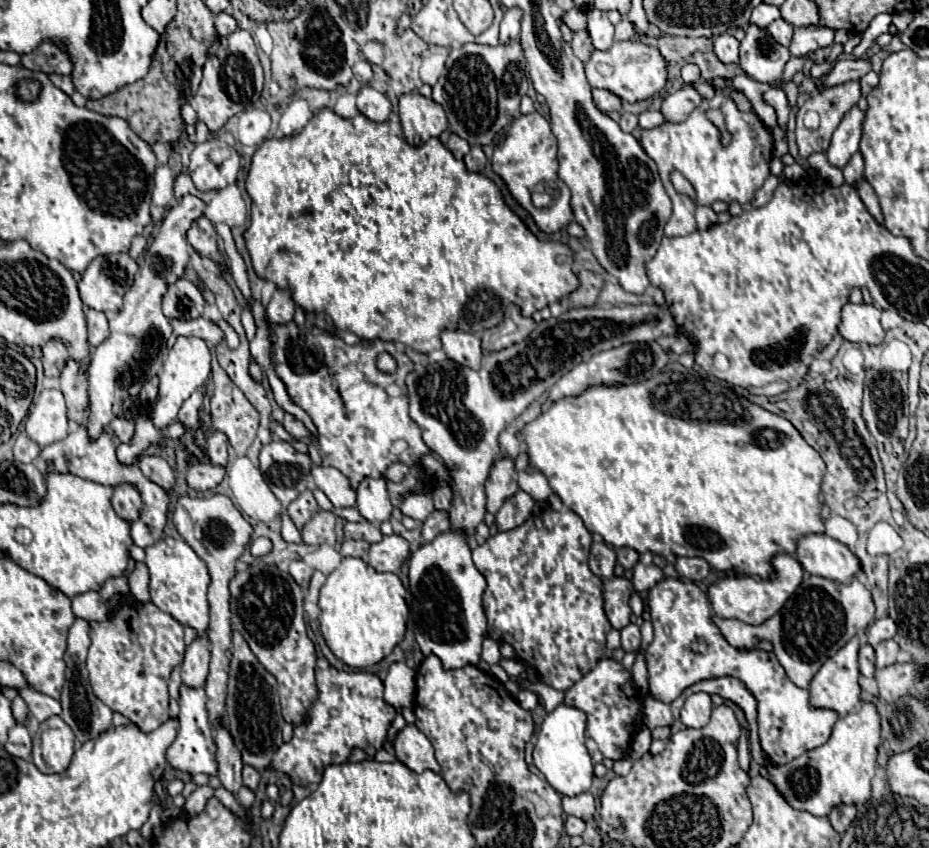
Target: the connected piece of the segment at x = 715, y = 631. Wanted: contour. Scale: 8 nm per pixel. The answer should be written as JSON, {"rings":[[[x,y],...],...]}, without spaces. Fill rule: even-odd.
{"rings":[[[662,579],[648,593],[654,641],[646,649],[650,693],[658,701],[674,701],[686,687],[718,677],[736,677],[758,701],[758,735],[764,753],[776,765],[784,765],[830,739],[840,715],[832,709],[810,705],[810,691],[800,689],[788,677],[772,651],[734,649],[712,621],[706,593],[692,581]]]}

